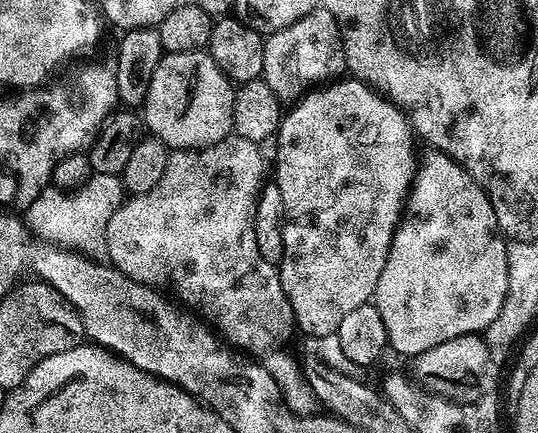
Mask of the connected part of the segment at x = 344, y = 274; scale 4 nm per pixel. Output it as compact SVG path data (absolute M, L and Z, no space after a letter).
M344 77L339 81L321 85L304 95L303 98L297 100L283 112L280 129L274 136L274 144L276 143L276 175L274 175L274 181L278 185L278 193L282 193L282 209L284 210L284 256L278 264L278 270L282 289L290 301L295 326L299 330L301 327L313 340L334 335L338 325L342 325L342 320L353 309L358 309L358 305L369 302L376 294L378 277L382 275L389 245L392 243L392 234L402 214L402 202L406 197L407 189L414 174L412 139L414 140L414 132L407 115L391 99L381 95L379 91L369 87L361 79Z

